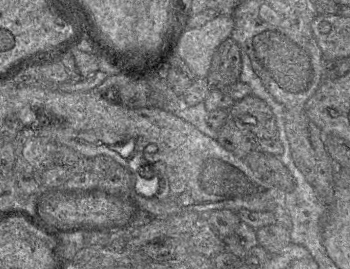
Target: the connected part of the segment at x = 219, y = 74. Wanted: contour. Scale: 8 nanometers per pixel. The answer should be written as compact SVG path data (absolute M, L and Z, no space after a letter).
M229 37L215 50L206 80L211 89L225 88L240 81L241 68L241 48Z

